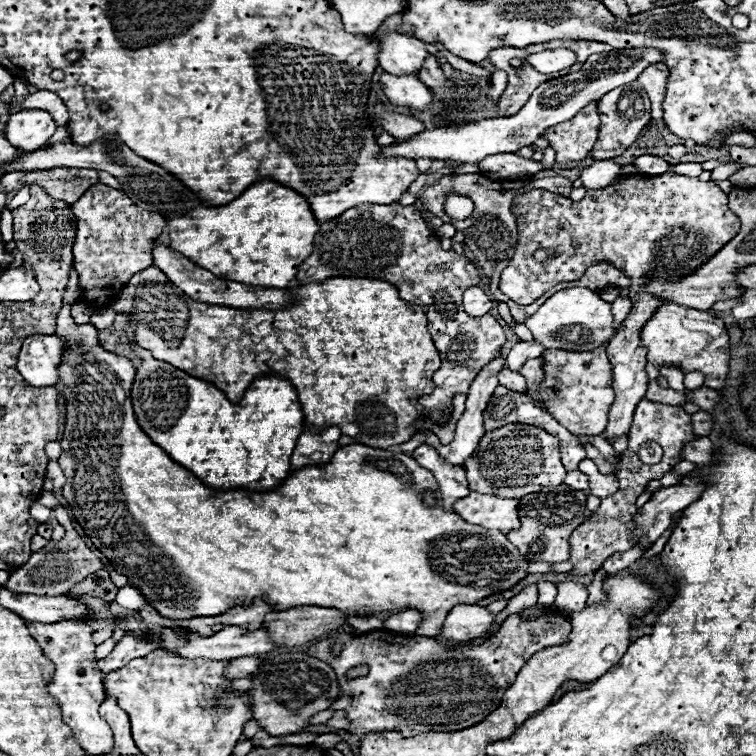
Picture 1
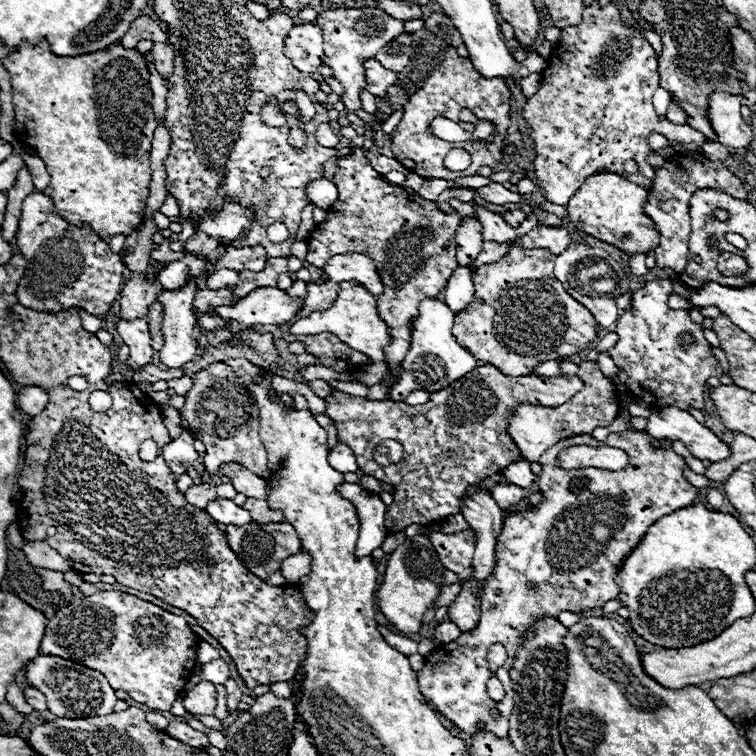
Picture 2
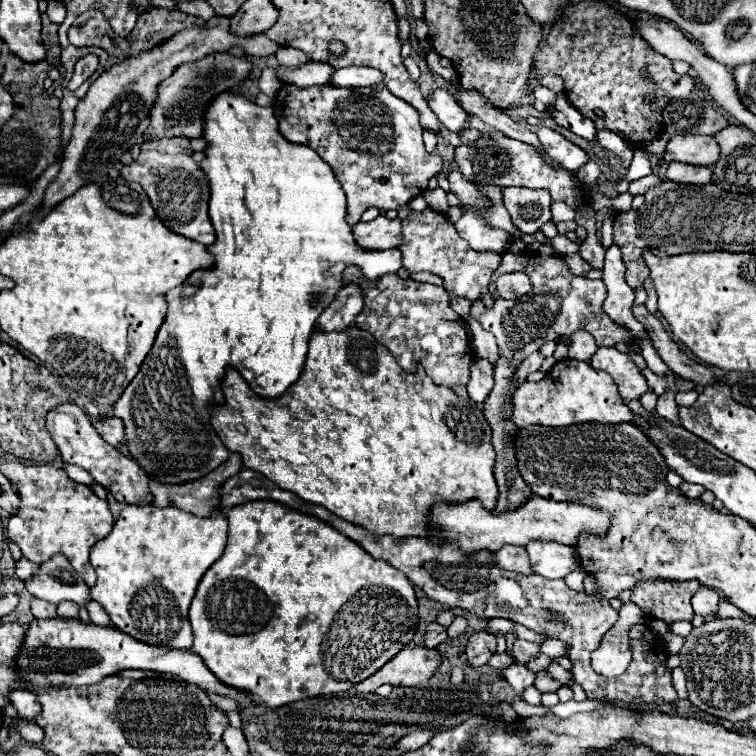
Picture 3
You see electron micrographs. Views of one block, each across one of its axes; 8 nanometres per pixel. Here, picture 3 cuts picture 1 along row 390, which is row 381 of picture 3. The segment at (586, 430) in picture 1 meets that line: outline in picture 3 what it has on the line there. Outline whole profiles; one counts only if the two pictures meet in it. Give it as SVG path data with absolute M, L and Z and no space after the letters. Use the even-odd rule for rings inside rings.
M560 360L546 376L532 384L524 382L518 386L514 394L514 422L524 428L530 424L540 426L570 426L578 422L628 422L632 420L632 412L618 396L614 380L606 372L594 370L588 362L578 360Z

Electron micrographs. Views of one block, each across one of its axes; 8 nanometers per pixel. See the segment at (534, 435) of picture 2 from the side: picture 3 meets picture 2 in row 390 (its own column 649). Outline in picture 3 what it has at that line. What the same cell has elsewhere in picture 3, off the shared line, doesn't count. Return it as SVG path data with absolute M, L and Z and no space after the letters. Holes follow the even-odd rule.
M644 580L630 590L630 600L640 606L650 618L658 618L664 622L692 620L694 610L690 606L690 598L698 588L700 582L696 580Z

